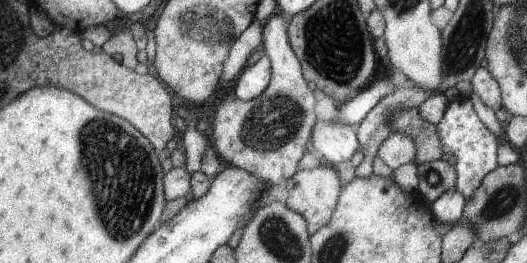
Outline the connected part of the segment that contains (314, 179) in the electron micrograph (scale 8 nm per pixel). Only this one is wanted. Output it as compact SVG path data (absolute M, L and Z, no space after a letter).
M326 163L313 170L298 171L291 179L288 179L285 187L283 201L297 213L300 213L308 223L308 232L315 234L327 226L332 219L337 205L339 205L340 191L344 188L338 173L332 165Z

